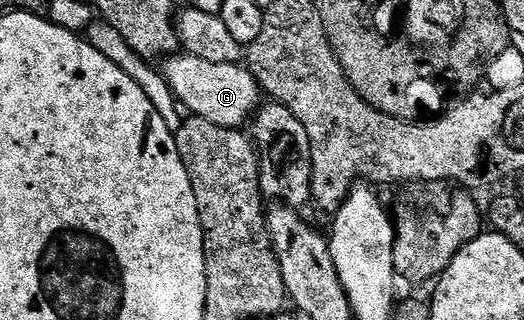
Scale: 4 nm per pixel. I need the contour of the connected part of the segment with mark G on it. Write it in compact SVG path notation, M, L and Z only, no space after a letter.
M174 55L167 61L170 62L161 66L160 72L174 93L175 101L187 114L229 129L245 126L254 117L260 105L260 86L245 64L208 63L208 59L189 55Z

